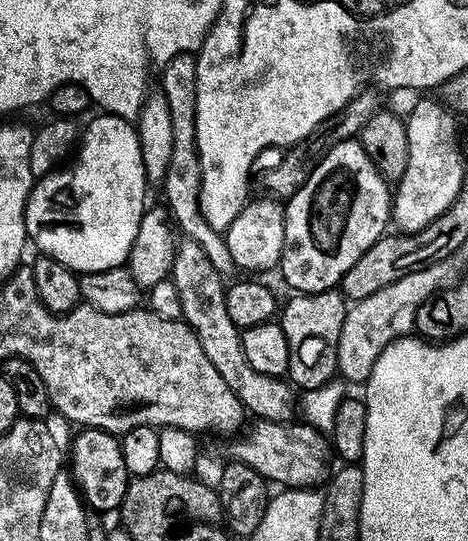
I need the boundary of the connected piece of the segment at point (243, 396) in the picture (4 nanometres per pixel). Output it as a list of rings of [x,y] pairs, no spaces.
[[[181,239],[175,249],[174,262],[171,268],[170,279],[175,286],[181,304],[183,321],[194,330],[202,344],[206,358],[210,360],[218,374],[222,376],[226,386],[230,388],[247,413],[261,421],[287,422],[293,419],[294,398],[293,389],[283,379],[266,376],[255,372],[242,352],[241,331],[231,322],[226,310],[226,286],[223,277],[212,266],[204,250],[191,239]]]

